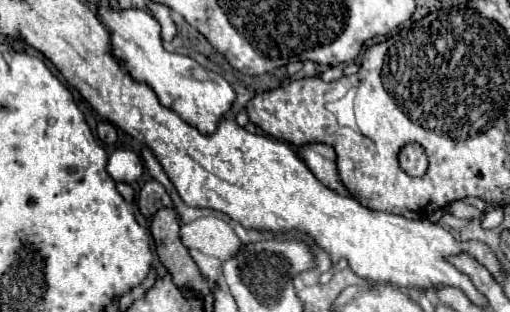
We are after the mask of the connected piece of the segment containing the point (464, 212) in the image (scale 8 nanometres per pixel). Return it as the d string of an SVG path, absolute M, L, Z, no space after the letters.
M455 201L453 205L449 205L449 213L459 217L459 219L479 219L483 215L483 211L467 205L465 201Z

